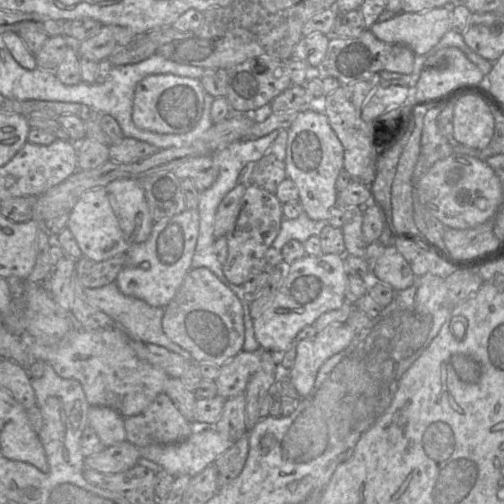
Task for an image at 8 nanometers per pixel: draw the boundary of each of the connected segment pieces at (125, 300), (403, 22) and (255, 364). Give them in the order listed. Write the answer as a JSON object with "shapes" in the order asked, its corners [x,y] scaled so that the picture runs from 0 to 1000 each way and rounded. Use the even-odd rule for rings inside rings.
{"shapes":[[[[228,560],[210,563],[202,569],[169,571],[171,595],[198,611],[202,617],[220,627],[234,639],[238,649],[262,671],[280,675],[284,679],[310,683],[321,687],[345,700],[355,702],[377,720],[397,718],[385,714],[381,704],[359,687],[345,681],[325,659],[321,649],[321,635],[327,621],[325,609],[306,609],[296,605],[286,595],[268,591],[264,587],[248,585],[240,579]]],[[[893,14],[837,24],[794,24],[772,40],[748,42],[734,62],[754,79],[812,93],[823,109],[849,109],[895,58]]],[[[480,694],[458,714],[437,726],[433,750],[427,754],[433,784],[452,792],[484,782],[500,746],[516,732],[520,696]]]]}

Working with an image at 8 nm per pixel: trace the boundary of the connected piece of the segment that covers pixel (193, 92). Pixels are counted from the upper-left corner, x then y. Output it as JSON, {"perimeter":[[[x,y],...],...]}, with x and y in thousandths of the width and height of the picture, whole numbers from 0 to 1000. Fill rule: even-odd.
{"perimeter":[[[300,147],[270,171],[262,238],[282,258],[317,266],[365,266],[387,254],[405,218],[409,181],[395,157],[343,147]]]}

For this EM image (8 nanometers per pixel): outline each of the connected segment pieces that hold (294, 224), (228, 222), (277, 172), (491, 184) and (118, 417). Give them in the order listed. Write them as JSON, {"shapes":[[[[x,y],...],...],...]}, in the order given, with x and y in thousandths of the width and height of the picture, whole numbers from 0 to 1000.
{"shapes":[[[[599,423],[589,435],[563,433],[540,492],[558,496],[577,476],[603,482],[619,468],[633,468],[639,454],[649,446],[649,438],[619,437],[605,423]]],[[[472,365],[442,393],[427,425],[425,468],[448,470],[474,429],[488,367]]],[[[528,304],[498,343],[496,365],[538,385],[548,383],[554,365],[569,353],[565,325],[538,304]]],[[[897,308],[859,325],[829,361],[829,397],[847,419],[899,454],[962,444],[986,423],[998,391],[996,363],[962,321],[931,308]]],[[[181,806],[175,835],[210,887],[252,873],[248,827],[220,808]]]]}

